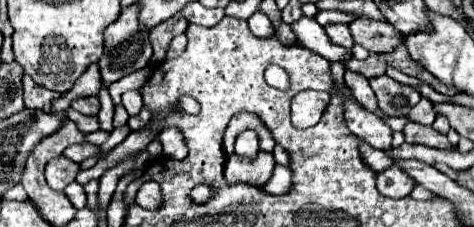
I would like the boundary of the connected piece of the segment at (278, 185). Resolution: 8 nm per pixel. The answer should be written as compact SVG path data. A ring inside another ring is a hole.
M276 165L274 173L272 173L272 181L268 181L268 185L264 185L266 193L272 195L282 195L292 187L292 173L288 167L284 165Z

